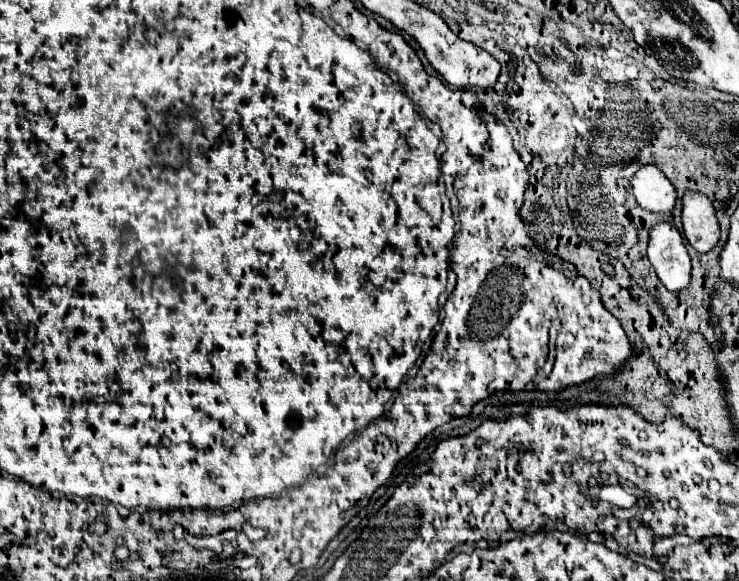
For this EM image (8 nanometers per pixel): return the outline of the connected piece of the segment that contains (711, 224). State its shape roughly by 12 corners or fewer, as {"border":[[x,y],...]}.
{"border":[[686,192],[682,226],[700,254],[716,248],[720,224],[706,194]]}

